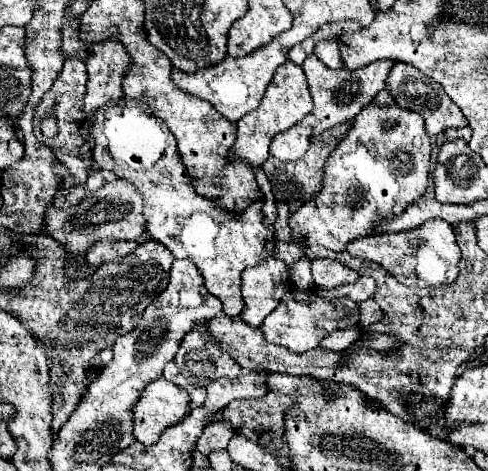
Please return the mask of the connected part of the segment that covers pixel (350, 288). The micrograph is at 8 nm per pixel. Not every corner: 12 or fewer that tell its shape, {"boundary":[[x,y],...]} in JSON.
{"boundary":[[369,276],[331,290],[315,288],[323,300],[351,298],[363,302],[373,298],[377,284]]}

